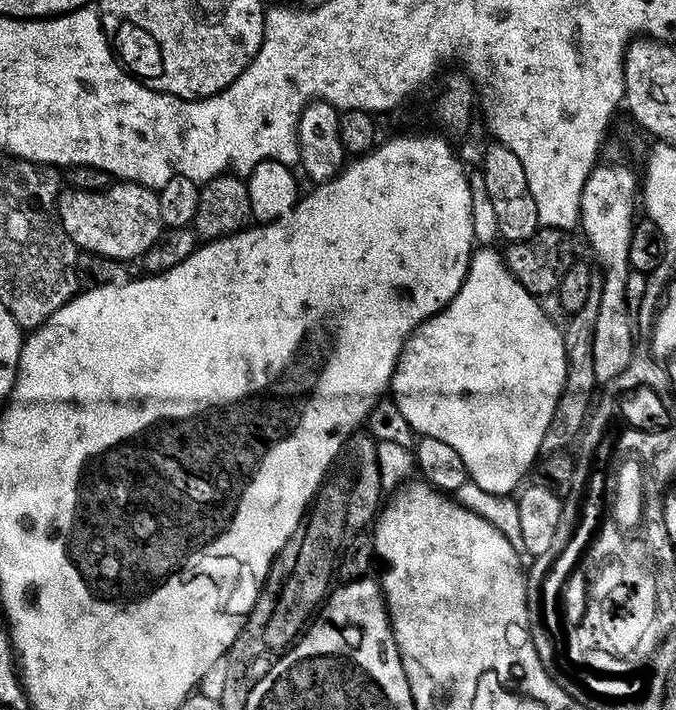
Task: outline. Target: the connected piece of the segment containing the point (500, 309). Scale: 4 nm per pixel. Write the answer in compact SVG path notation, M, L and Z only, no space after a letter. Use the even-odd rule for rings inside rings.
M484 248L473 251L472 265L468 267L468 277L458 290L458 294L450 302L450 306L436 316L432 316L420 325L404 344L404 353L398 358L396 368L396 395L399 396L400 408L408 420L413 421L422 433L430 434L431 437L442 438L447 444L452 444L463 471L467 475L479 480L480 484L492 492L508 492L516 480L520 480L520 472L524 468L535 468L538 453L536 448L540 448L540 436L544 436L544 428L548 428L548 420L552 420L552 408L556 408L556 396L562 396L564 389L564 336L556 336L556 328L540 316L540 308L520 292L520 284L512 284L511 278L506 275L506 270L510 266L509 261L504 261L492 248Z

